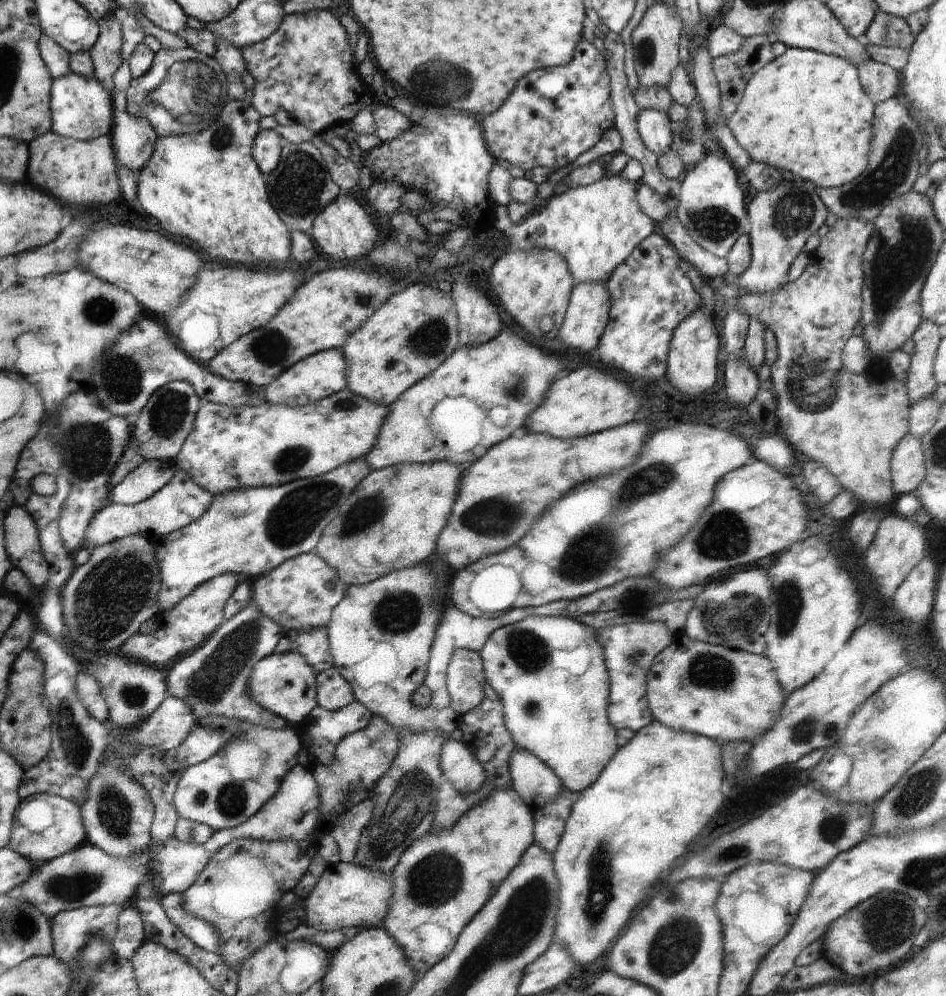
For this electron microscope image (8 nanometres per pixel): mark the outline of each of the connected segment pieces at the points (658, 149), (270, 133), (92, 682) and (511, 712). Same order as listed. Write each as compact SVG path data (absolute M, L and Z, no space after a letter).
M654 108L639 110L637 125L642 142L659 158L670 149L672 129L669 115Z
M260 129L258 131L252 145L252 156L264 176L278 166L284 143L284 139L274 130Z
M88 672L77 674L77 696L81 703L90 712L91 716L99 721L109 720L109 707L106 704L105 696L102 696L101 684Z
M530 616L497 628L479 653L485 682L494 688L502 702L504 724L515 746L542 760L560 778L563 788L576 795L594 784L619 746L617 729L611 726L607 714L610 676L604 648L594 638L593 629L577 619Z

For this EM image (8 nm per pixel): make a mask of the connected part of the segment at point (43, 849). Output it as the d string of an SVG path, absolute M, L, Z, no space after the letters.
M42 793L31 796L20 804L18 828L14 828L14 840L10 840L7 847L39 865L56 859L65 852L72 852L86 842L88 832L81 815L81 807L60 795Z

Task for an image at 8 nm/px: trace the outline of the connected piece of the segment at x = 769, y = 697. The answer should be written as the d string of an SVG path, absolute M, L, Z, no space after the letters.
M685 629L676 632L674 640L659 652L648 671L646 700L653 718L680 732L692 732L719 742L760 740L776 722L787 699L782 684L776 682L772 663L765 655L741 649L724 648L691 639Z

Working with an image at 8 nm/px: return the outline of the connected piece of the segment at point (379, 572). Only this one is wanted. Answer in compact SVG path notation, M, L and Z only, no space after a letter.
M397 464L391 467L371 470L353 488L348 498L341 503L340 512L326 525L318 539L314 553L326 561L338 573L346 585L370 584L373 580L386 576L395 570L416 566L436 556L436 540L458 500L462 488L462 478L466 476L470 464Z

